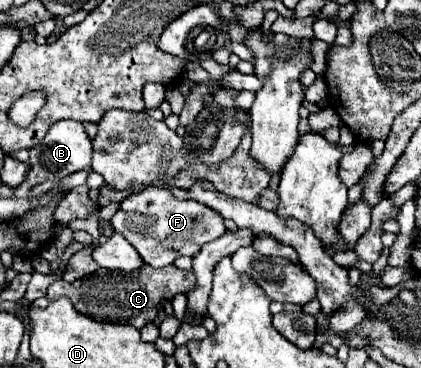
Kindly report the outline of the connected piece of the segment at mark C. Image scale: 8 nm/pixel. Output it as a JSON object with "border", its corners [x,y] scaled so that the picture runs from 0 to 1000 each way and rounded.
{"border":[[[337,717],[328,734],[314,734],[314,739],[233,728],[233,745],[204,750],[181,766],[133,761],[128,772],[119,772],[109,810],[133,815],[143,804],[157,804],[171,815],[185,848],[195,848],[200,859],[214,859],[219,870],[309,880],[337,897],[352,875],[366,875],[390,821],[409,815],[418,799],[447,799],[456,788],[456,772],[466,772],[466,750],[456,750],[456,734],[423,734],[418,723],[361,728],[352,717]]]}

